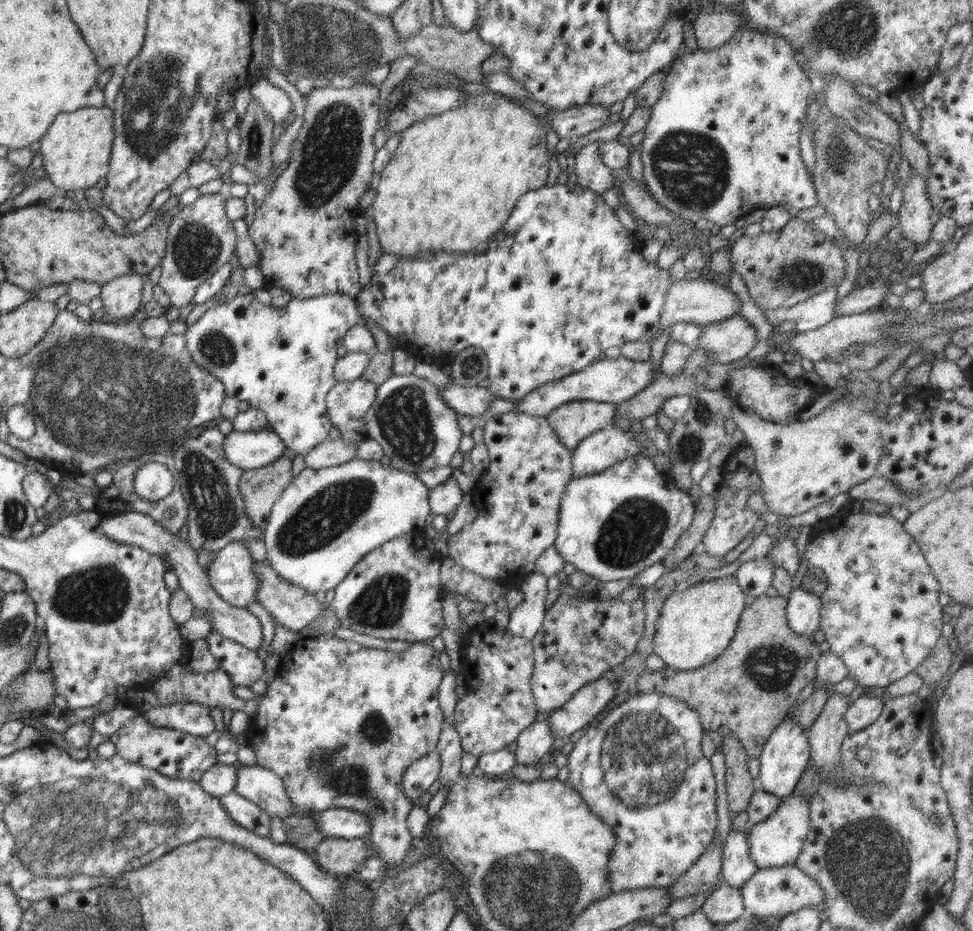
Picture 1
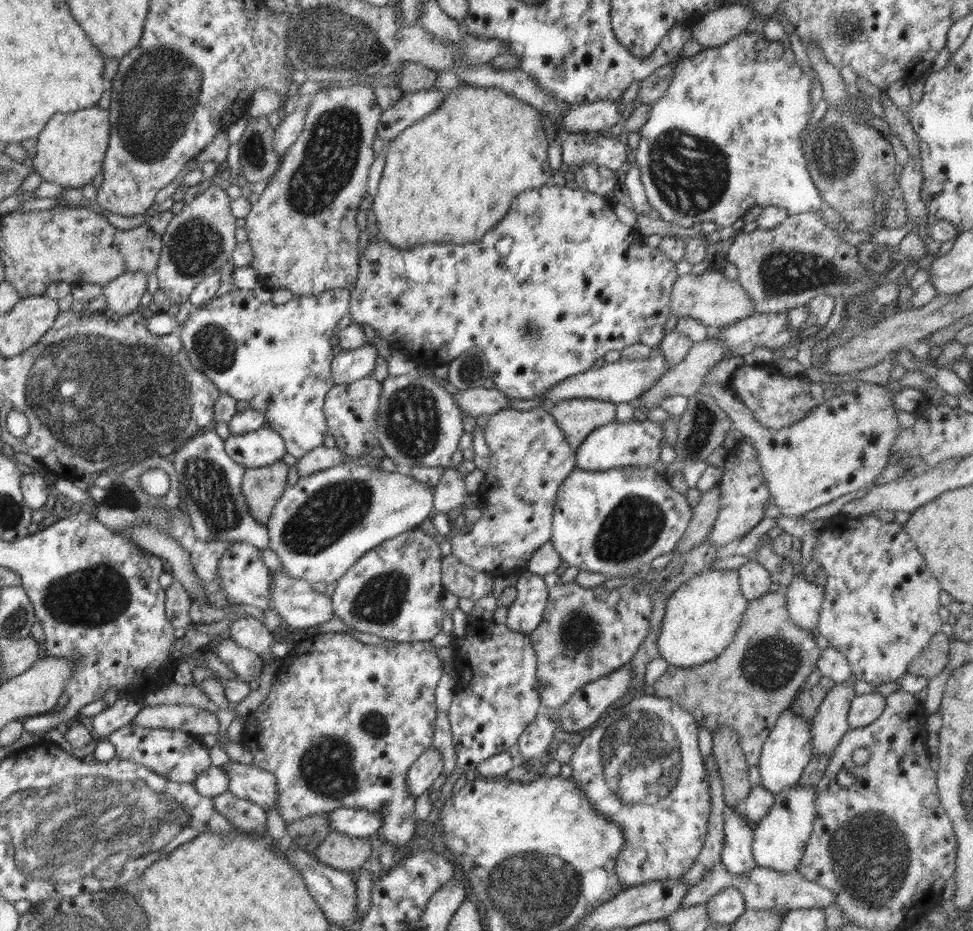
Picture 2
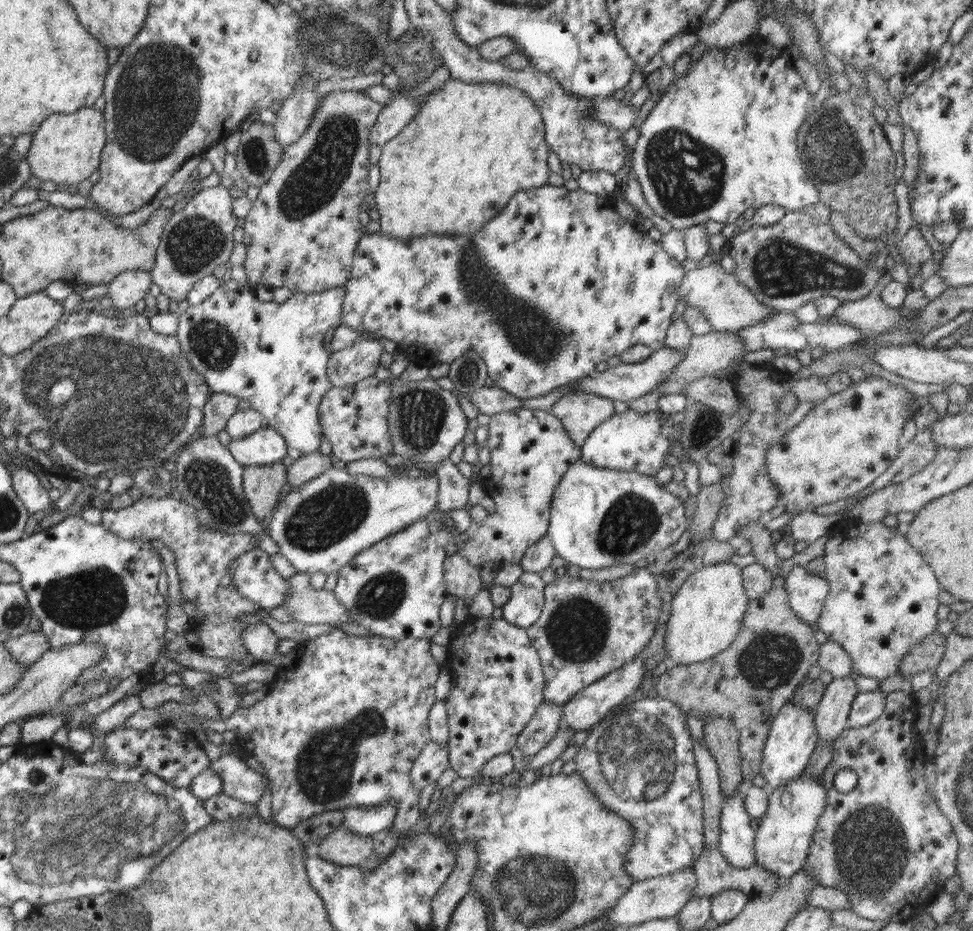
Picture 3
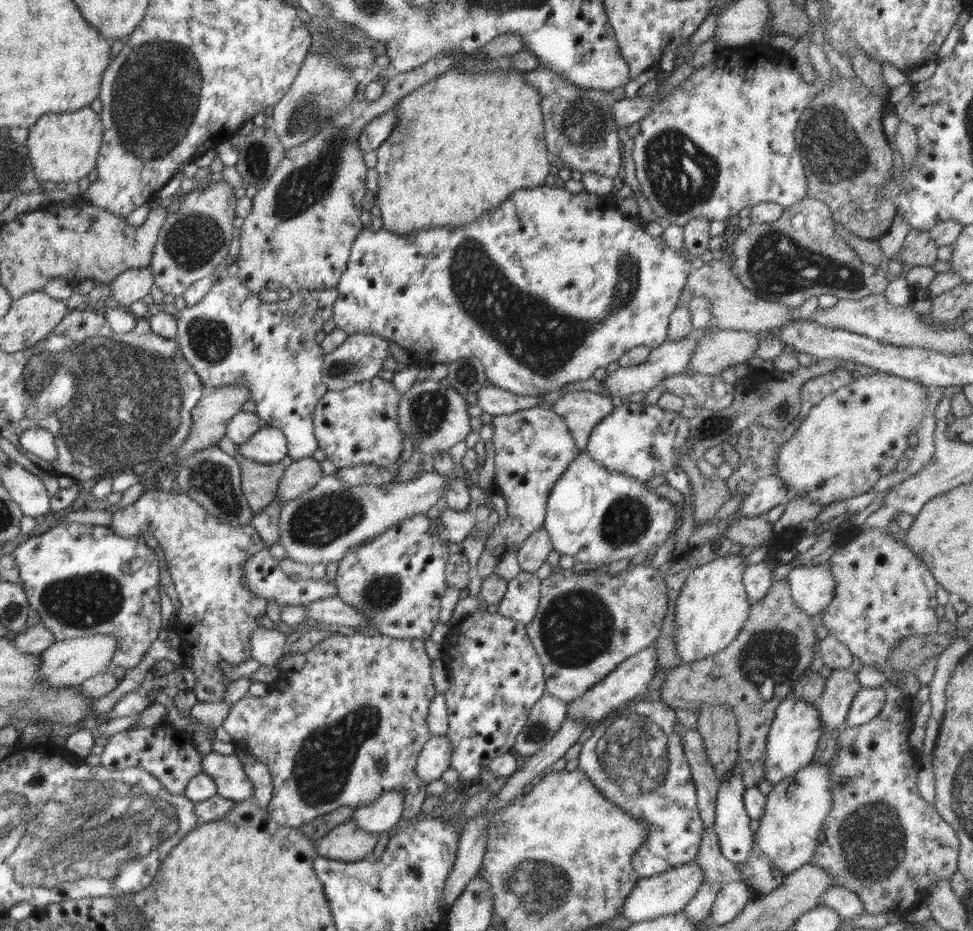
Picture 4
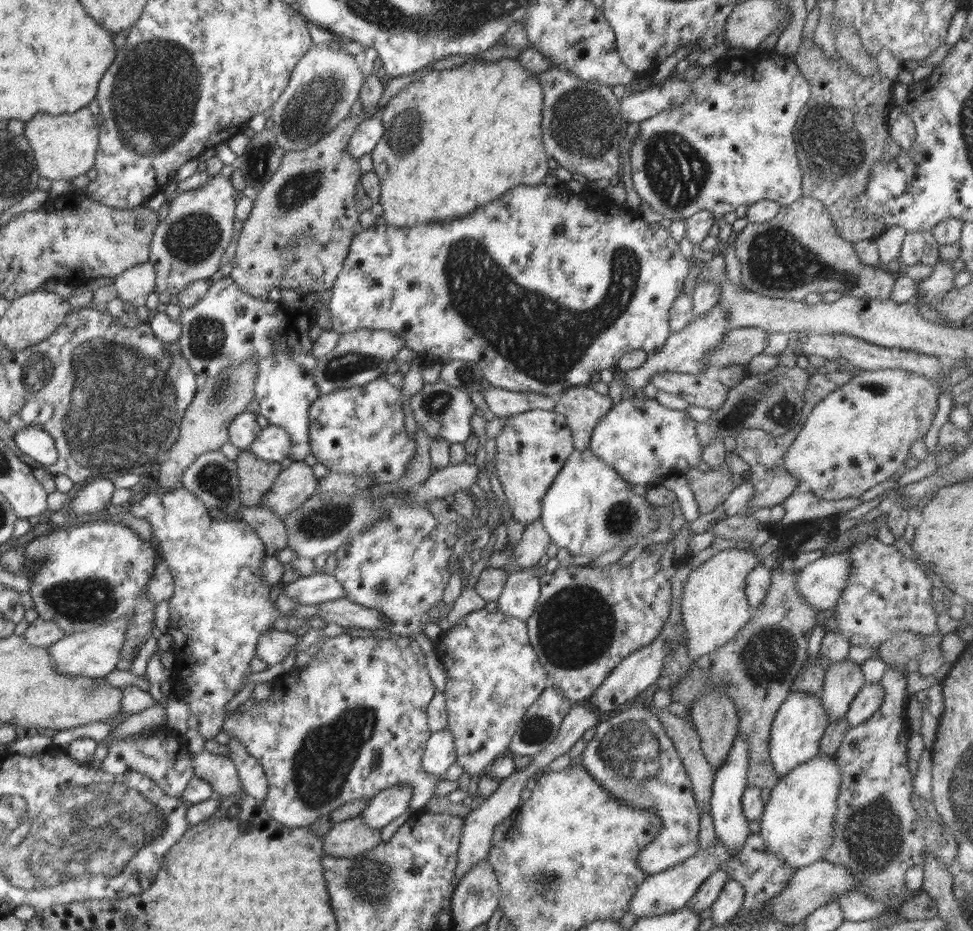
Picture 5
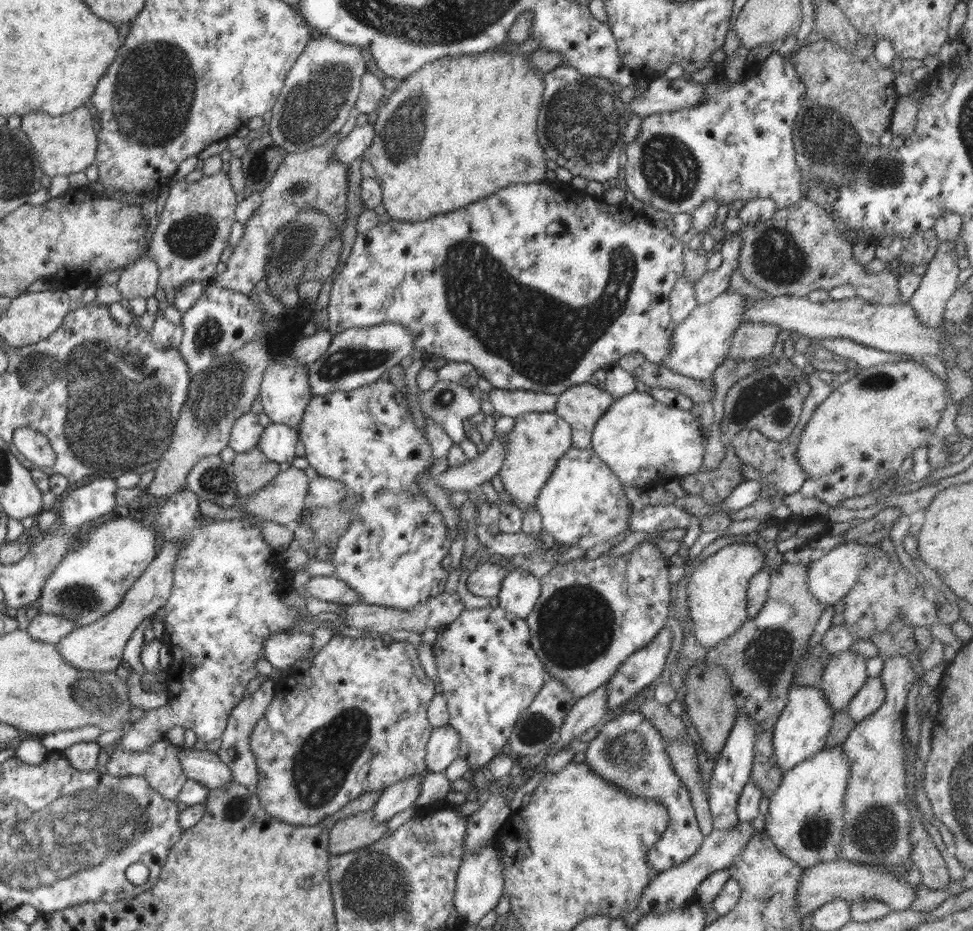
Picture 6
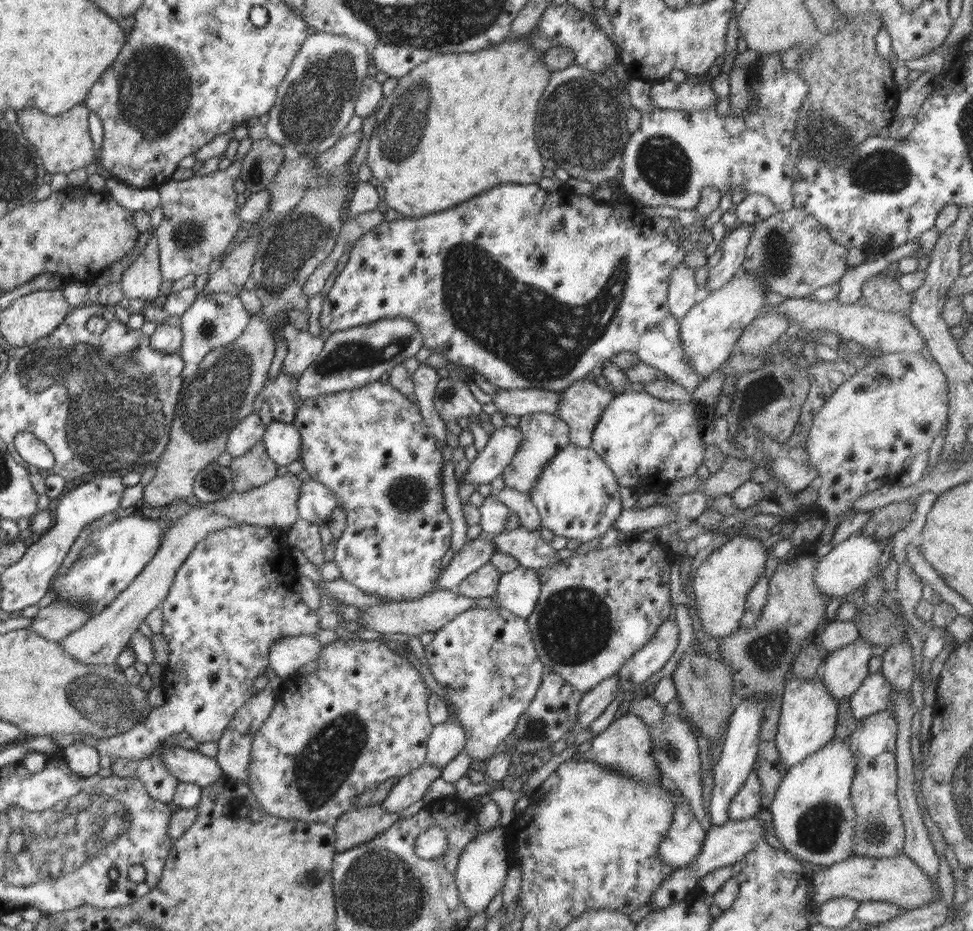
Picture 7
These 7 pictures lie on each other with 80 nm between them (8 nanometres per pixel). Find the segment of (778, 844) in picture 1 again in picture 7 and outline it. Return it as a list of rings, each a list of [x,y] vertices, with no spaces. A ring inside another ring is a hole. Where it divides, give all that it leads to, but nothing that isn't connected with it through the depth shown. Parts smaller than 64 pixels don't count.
[[[832,739],[819,751],[807,756],[802,762],[787,769],[787,773],[777,788],[773,801],[768,805],[772,814],[772,826],[776,838],[785,852],[800,862],[806,861],[816,866],[840,863],[852,855],[855,838],[856,813],[851,801],[851,784],[855,775],[855,756],[848,739]]]

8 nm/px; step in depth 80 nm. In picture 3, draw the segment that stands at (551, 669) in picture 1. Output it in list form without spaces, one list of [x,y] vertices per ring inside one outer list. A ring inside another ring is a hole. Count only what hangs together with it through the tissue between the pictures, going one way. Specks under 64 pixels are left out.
[[[653,568],[634,569],[626,576],[619,579],[606,580],[602,582],[592,582],[582,580],[577,575],[571,575],[565,573],[564,575],[556,575],[552,582],[545,584],[544,587],[544,604],[541,610],[541,615],[537,618],[537,621],[527,628],[527,635],[530,637],[532,646],[537,651],[540,658],[542,670],[545,676],[545,687],[543,695],[546,701],[556,703],[557,705],[564,705],[571,699],[577,692],[580,692],[582,688],[596,682],[599,678],[606,676],[609,672],[620,668],[622,664],[633,660],[637,655],[644,651],[644,648],[648,646],[651,641],[652,635],[655,633],[657,620],[661,613],[661,598],[659,595],[659,588],[655,581],[655,572]]]

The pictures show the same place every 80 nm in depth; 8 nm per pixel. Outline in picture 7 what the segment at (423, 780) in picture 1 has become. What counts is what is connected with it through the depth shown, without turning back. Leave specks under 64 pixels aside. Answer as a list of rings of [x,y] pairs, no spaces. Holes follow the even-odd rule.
[[[452,720],[433,725],[427,742],[425,762],[442,770],[460,751],[464,750],[465,742],[464,729]]]

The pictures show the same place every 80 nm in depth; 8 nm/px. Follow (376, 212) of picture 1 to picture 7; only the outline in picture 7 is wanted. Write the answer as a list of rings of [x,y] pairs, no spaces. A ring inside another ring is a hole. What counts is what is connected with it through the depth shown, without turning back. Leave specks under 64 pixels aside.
[[[509,36],[504,42],[492,48],[476,52],[463,52],[460,54],[448,53],[431,56],[428,60],[417,64],[406,76],[398,79],[397,85],[390,96],[383,97],[376,108],[376,123],[370,136],[368,156],[364,161],[372,171],[373,182],[381,189],[382,198],[390,209],[396,210],[400,215],[407,217],[422,217],[440,212],[479,195],[492,187],[506,184],[534,184],[540,181],[544,172],[545,160],[540,156],[536,142],[534,142],[534,118],[538,110],[538,100],[548,86],[551,71],[543,61],[543,54],[532,45],[527,45],[522,37]]]

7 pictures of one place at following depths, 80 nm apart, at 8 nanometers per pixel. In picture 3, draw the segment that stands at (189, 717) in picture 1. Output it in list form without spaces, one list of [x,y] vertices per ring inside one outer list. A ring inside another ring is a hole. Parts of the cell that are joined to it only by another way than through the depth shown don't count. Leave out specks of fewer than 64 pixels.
[[[332,630],[300,643],[294,655],[294,665],[277,669],[265,698],[253,706],[238,706],[228,719],[201,718],[180,708],[159,712],[159,707],[142,707],[130,718],[125,718],[121,727],[149,729],[166,724],[175,726],[172,719],[180,714],[191,717],[206,730],[213,728],[220,733],[233,730],[238,735],[241,749],[264,767],[270,782],[273,820],[280,827],[292,829],[326,811],[342,811],[348,807],[370,808],[394,801],[397,809],[390,830],[395,838],[410,835],[422,813],[421,790],[412,782],[410,771],[424,745],[431,740],[428,715],[436,701],[434,685],[441,670],[441,664],[430,653],[430,640],[394,640],[372,634],[359,637],[342,630]]]

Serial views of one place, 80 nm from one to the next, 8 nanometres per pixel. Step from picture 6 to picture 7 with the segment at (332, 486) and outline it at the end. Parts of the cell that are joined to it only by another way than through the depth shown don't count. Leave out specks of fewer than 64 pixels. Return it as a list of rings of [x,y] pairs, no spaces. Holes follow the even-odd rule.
[[[312,479],[303,481],[298,497],[299,519],[314,525],[322,525],[338,506],[336,495],[321,482]]]

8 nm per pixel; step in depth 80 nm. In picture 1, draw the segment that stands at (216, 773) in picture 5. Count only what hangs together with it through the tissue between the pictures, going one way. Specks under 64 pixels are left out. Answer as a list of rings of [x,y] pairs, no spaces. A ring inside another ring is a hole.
[[[238,763],[233,792],[257,804],[272,817],[285,818],[298,814],[290,802],[282,779],[275,772],[256,764],[246,766]]]

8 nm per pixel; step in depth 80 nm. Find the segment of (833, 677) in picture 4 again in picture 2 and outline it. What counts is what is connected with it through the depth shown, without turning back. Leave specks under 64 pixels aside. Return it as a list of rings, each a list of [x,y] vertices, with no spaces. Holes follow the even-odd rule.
[[[848,681],[836,683],[818,707],[818,713],[811,718],[811,741],[813,750],[825,758],[832,756],[842,735],[850,729],[847,721],[851,700],[855,697],[853,685]]]

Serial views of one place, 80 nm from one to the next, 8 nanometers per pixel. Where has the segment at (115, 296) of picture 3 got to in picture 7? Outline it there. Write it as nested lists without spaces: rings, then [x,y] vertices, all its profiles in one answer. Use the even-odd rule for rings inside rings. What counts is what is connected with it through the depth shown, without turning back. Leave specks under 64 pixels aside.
[[[159,204],[151,211],[151,226],[154,228],[142,253],[123,272],[119,281],[126,300],[140,298],[153,301],[160,294],[160,284],[163,282],[159,265],[159,250],[155,229],[163,219],[163,208]]]

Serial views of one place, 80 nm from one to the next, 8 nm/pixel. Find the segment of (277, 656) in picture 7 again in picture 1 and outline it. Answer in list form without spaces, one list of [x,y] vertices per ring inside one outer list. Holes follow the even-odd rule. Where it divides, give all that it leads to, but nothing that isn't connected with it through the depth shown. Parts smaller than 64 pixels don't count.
[[[140,512],[120,513],[112,517],[104,517],[100,520],[99,528],[113,541],[138,546],[146,552],[159,556],[161,554],[169,569],[178,576],[179,587],[187,594],[196,608],[204,610],[212,617],[211,624],[218,633],[250,648],[250,650],[261,652],[262,625],[260,625],[258,618],[247,608],[232,606],[212,588],[206,570],[198,564],[198,555],[183,536],[170,534],[150,516]]]

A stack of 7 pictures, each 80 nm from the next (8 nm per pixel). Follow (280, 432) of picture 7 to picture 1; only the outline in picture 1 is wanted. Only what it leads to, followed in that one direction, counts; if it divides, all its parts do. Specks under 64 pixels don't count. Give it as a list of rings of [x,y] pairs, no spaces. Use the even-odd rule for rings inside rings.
[[[265,428],[246,432],[233,430],[223,441],[226,459],[243,471],[272,464],[284,456],[285,448],[275,432]]]

